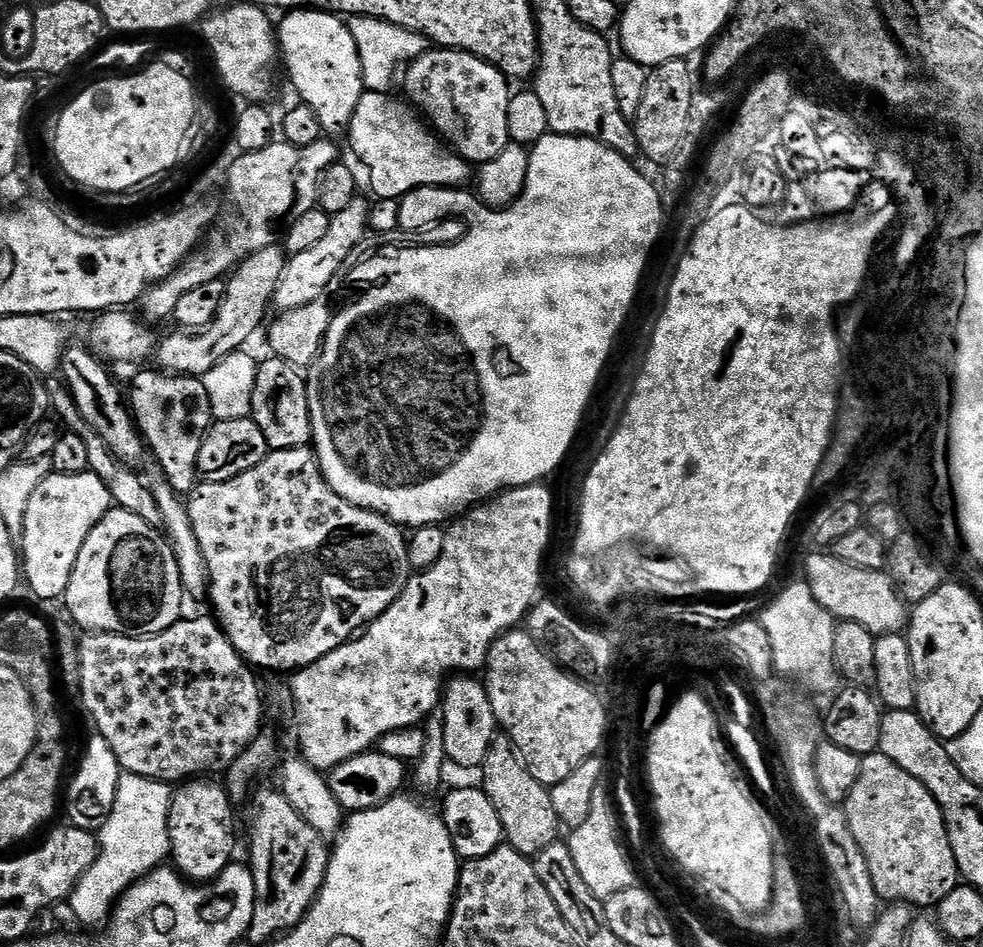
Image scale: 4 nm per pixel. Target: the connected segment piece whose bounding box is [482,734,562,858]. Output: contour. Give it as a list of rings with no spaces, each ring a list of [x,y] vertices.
[[[503,734],[497,735],[492,741],[482,765],[484,781],[482,787],[486,798],[494,802],[494,810],[498,810],[498,818],[502,822],[505,841],[518,854],[535,858],[546,846],[557,843],[562,825],[558,814],[554,814],[554,802],[551,791],[539,784],[530,774],[520,758],[520,753],[512,745],[512,740]]]

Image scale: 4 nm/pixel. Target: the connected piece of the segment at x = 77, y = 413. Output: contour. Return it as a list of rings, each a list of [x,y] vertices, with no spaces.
[[[49,379],[47,386],[50,408],[55,419],[67,431],[78,434],[82,438],[82,442],[86,442],[86,455],[90,457],[88,471],[94,473],[98,478],[102,478],[102,486],[106,486],[106,490],[110,490],[113,505],[126,510],[130,514],[138,514],[138,518],[142,518],[142,522],[150,522],[150,526],[160,528],[162,525],[162,510],[158,510],[158,501],[154,499],[152,489],[146,483],[146,480],[144,484],[143,478],[136,473],[137,469],[135,467],[121,464],[120,459],[106,446],[106,442],[102,442],[98,430],[94,430],[94,426],[90,426],[90,422],[86,422],[86,418],[82,418],[82,410],[78,410],[71,391],[63,379]]]

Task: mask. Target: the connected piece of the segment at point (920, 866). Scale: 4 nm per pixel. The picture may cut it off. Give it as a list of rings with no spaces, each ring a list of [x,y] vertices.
[[[877,750],[861,759],[860,773],[842,805],[842,811],[852,835],[852,843],[864,855],[874,890],[881,901],[903,902],[917,909],[932,910],[942,902],[942,898],[946,898],[946,894],[950,894],[950,890],[961,883],[962,877],[938,802],[932,797],[930,790],[926,790],[926,786],[918,782],[918,778],[910,778],[910,774],[906,774],[906,770],[898,766],[898,762],[890,762],[886,754]]]

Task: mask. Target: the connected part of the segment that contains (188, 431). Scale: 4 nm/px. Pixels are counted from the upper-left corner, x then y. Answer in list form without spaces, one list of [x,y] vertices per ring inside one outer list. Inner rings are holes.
[[[155,371],[138,373],[132,380],[132,389],[127,389],[126,400],[147,451],[160,466],[162,478],[176,492],[188,494],[198,483],[196,467],[202,438],[214,423],[210,394],[206,394],[201,377]]]

